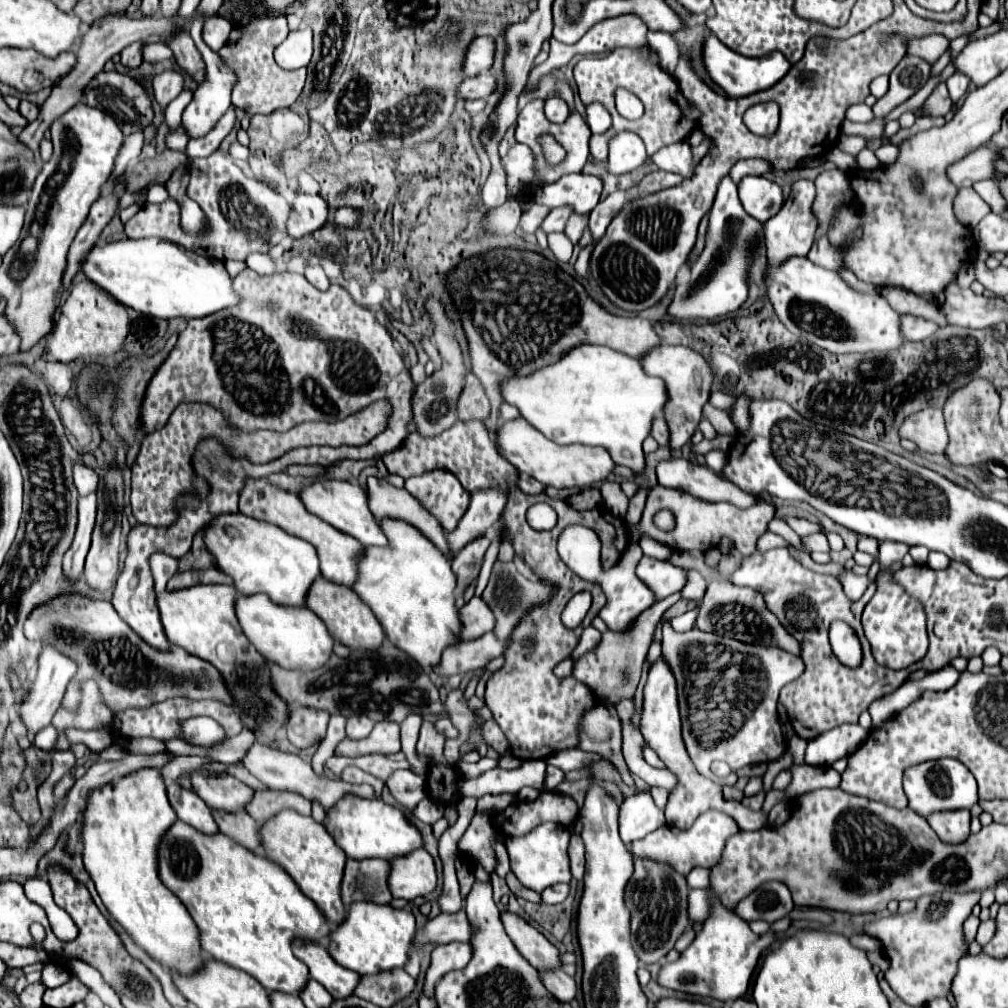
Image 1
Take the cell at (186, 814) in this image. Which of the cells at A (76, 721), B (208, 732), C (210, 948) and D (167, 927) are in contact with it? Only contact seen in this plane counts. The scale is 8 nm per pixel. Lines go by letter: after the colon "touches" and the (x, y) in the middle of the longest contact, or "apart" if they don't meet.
A: apart
B: apart
C: touches (196, 828)
D: touches (169, 801)

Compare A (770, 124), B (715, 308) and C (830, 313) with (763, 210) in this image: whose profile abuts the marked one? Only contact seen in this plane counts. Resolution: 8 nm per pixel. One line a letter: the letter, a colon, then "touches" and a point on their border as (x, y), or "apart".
A: apart
B: touches (744, 208)
C: apart

